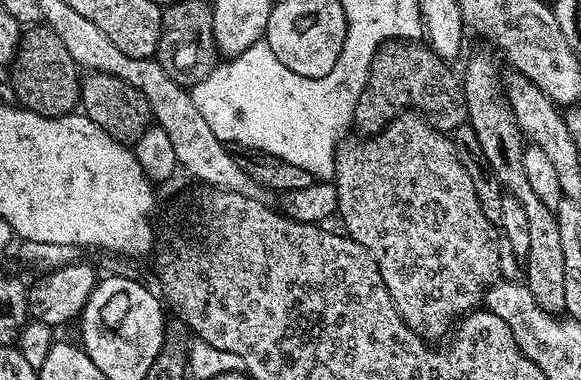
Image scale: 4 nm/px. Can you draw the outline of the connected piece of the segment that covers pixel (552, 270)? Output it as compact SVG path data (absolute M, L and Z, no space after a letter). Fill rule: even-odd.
M475 54L461 71L465 100L468 102L469 129L475 133L479 154L497 176L504 191L525 208L529 223L529 252L525 259L527 278L525 285L533 292L533 300L550 314L562 315L565 311L565 251L561 245L561 228L557 228L555 211L546 207L533 192L525 172L523 151L525 139L515 122L511 105L507 102L505 82L499 79L499 66L491 54Z

